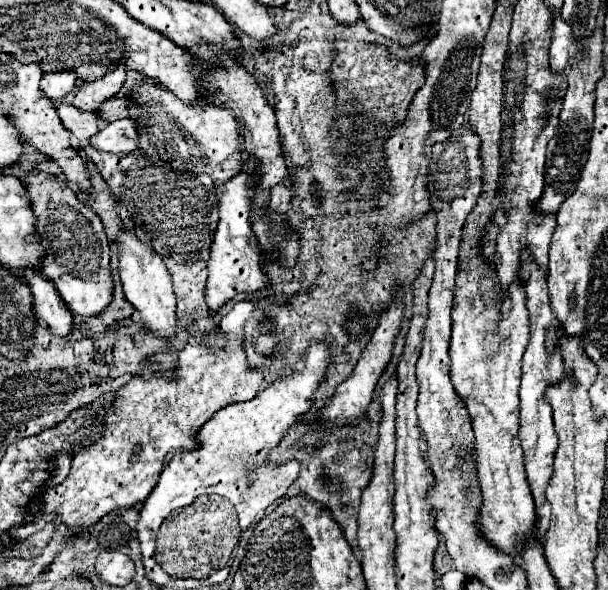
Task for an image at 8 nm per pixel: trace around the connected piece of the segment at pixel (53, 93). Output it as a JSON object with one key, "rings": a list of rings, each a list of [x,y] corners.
{"rings":[[[45,72],[41,78],[41,90],[49,98],[63,98],[75,88],[77,76],[73,72]]]}

